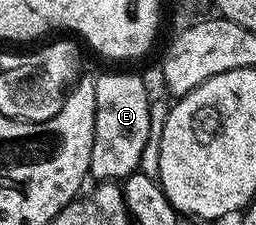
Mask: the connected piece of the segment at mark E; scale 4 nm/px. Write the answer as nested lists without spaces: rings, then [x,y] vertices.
[[[107,72],[104,76],[94,77],[95,93],[95,133],[91,151],[90,175],[99,182],[122,182],[137,171],[141,154],[150,140],[150,106],[152,94],[147,93],[147,84],[139,76],[130,76],[127,72]]]

